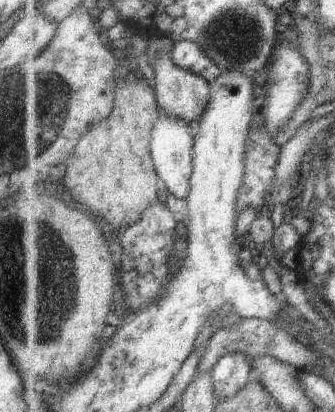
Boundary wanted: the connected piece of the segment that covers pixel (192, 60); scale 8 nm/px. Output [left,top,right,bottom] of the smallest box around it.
[173,40,222,83]

